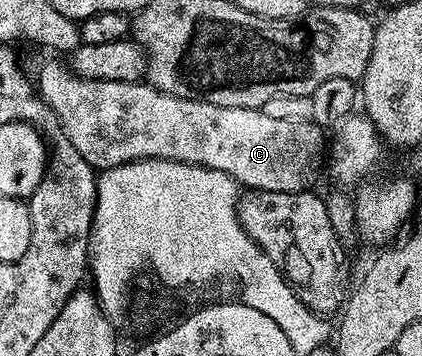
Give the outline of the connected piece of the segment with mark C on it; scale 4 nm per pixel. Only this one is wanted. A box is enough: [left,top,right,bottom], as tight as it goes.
[37,61,325,193]

